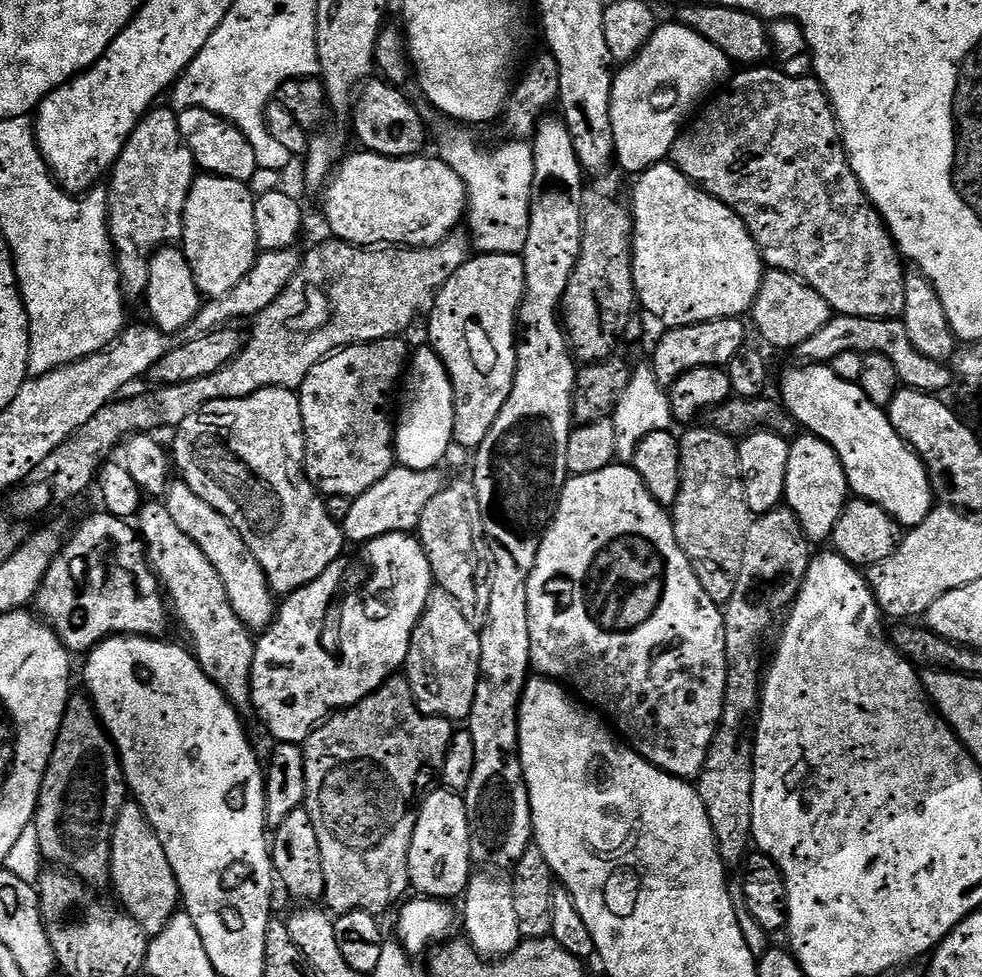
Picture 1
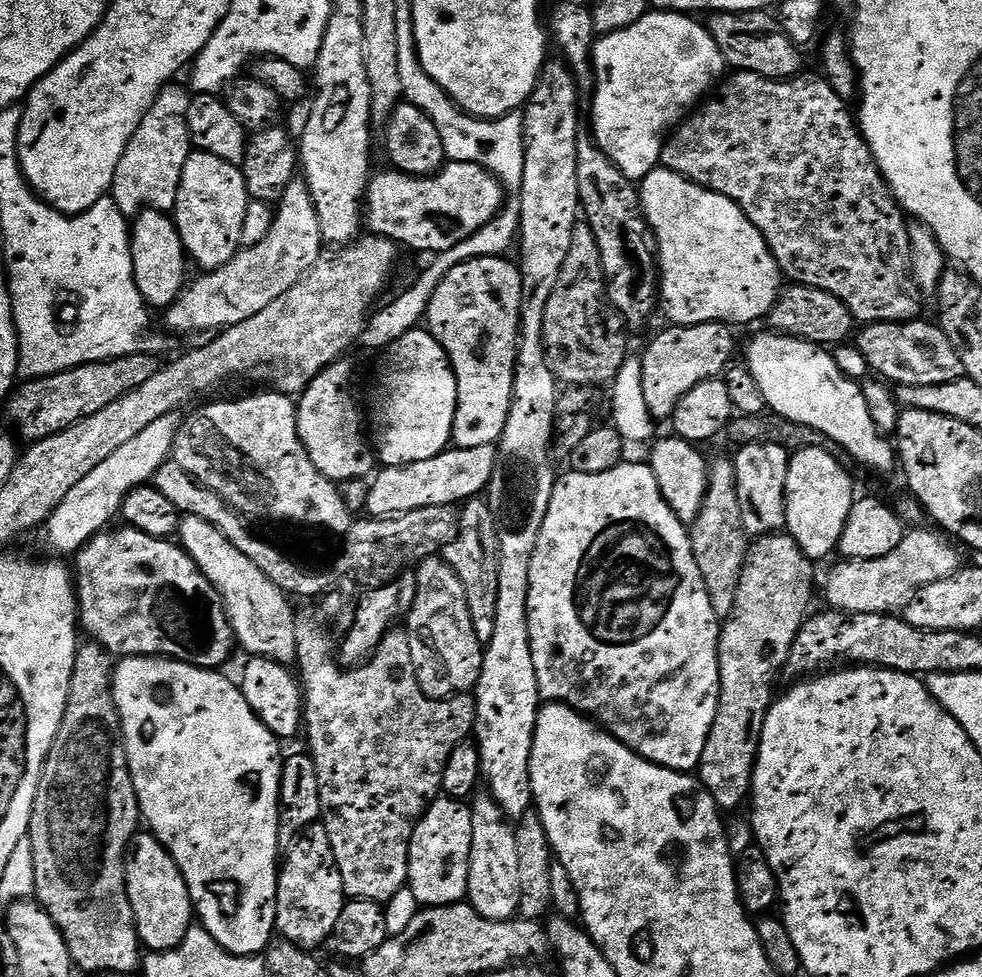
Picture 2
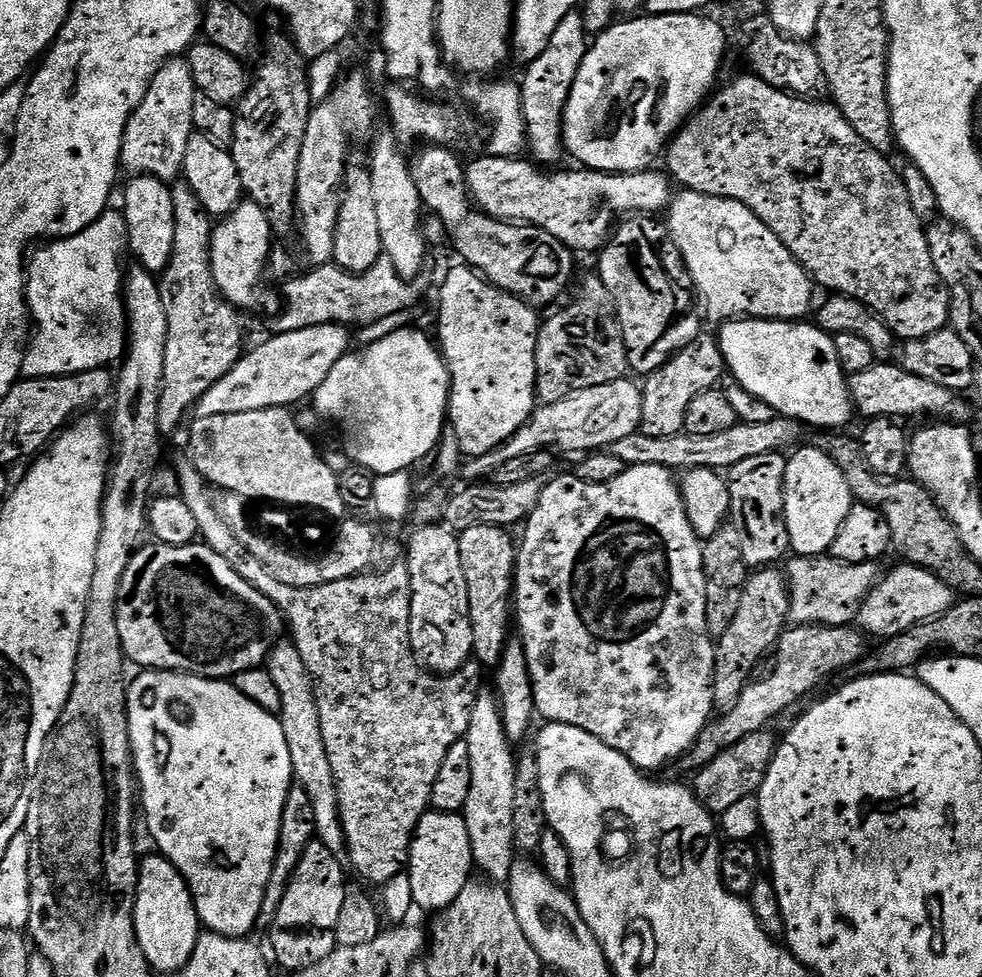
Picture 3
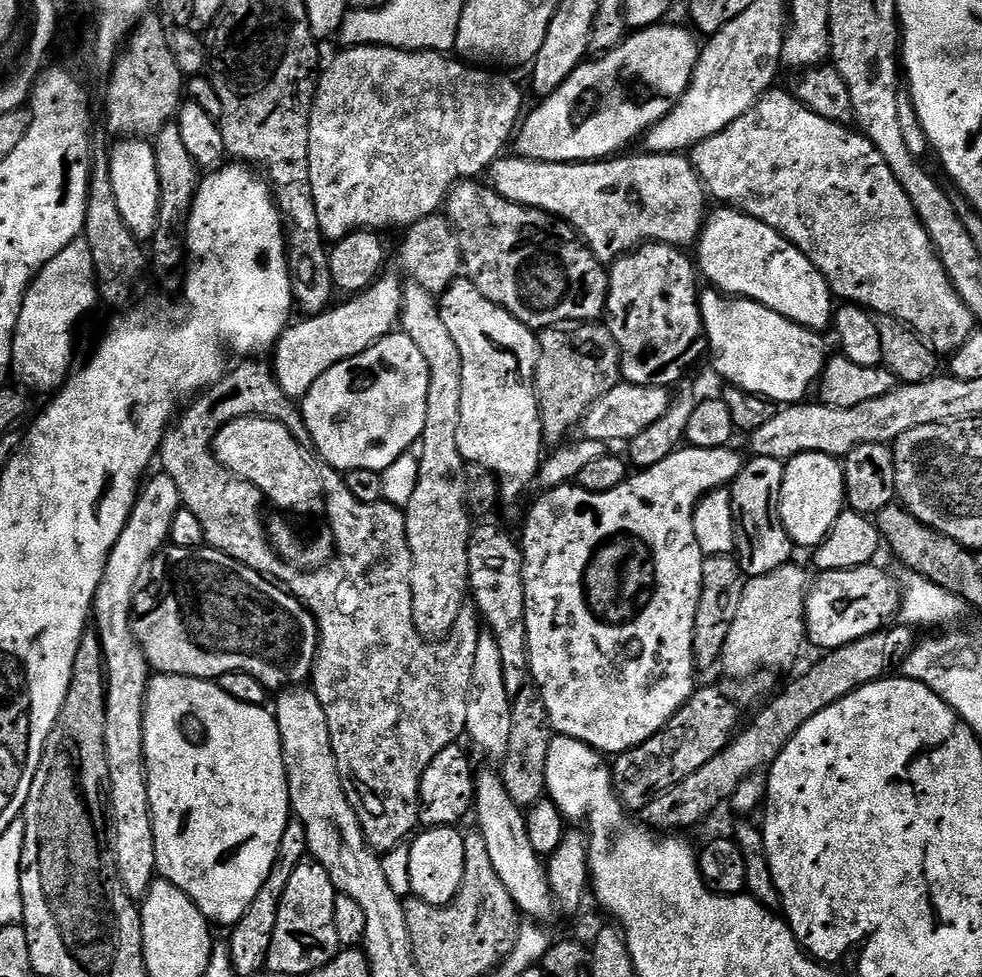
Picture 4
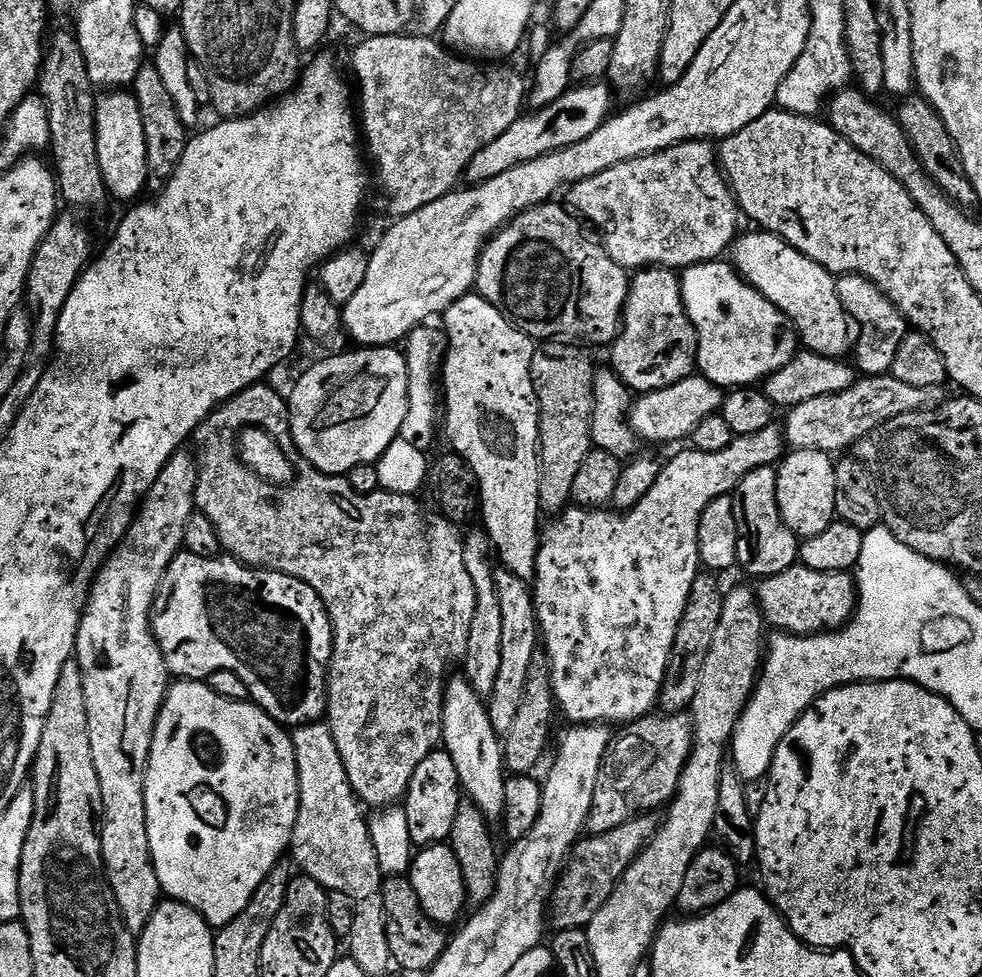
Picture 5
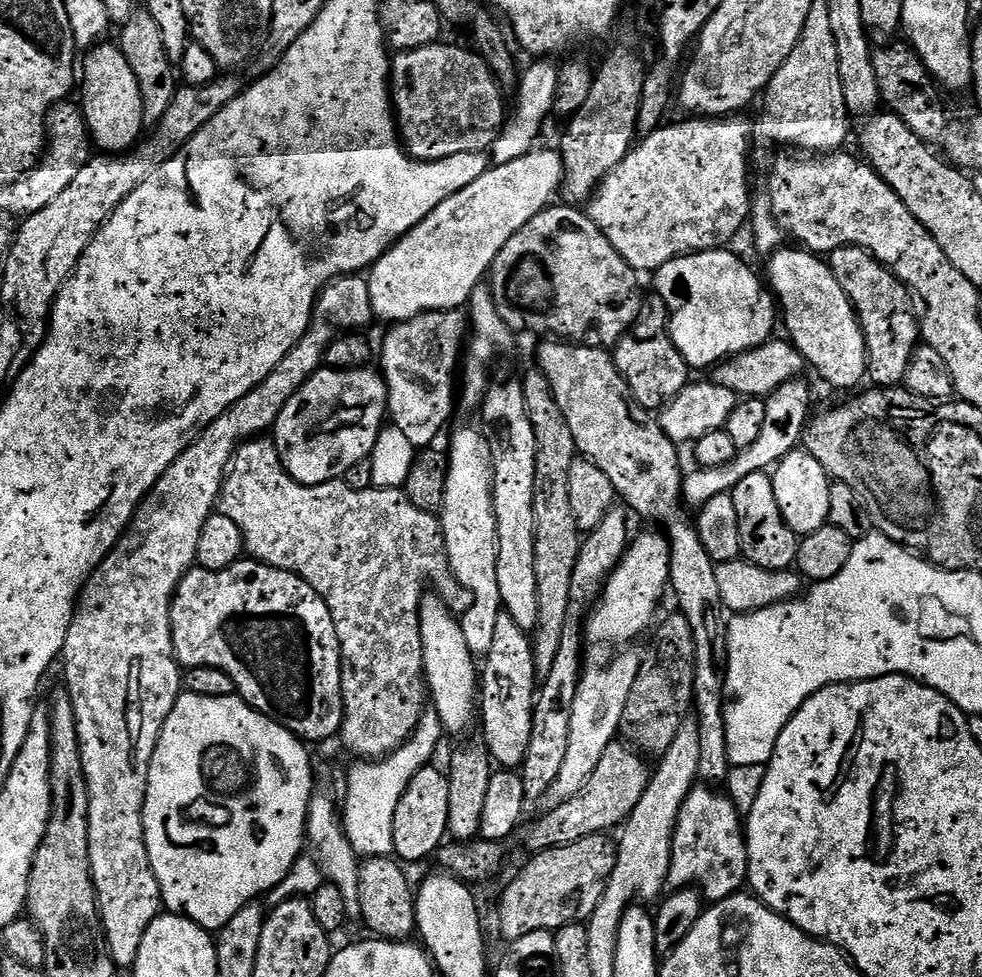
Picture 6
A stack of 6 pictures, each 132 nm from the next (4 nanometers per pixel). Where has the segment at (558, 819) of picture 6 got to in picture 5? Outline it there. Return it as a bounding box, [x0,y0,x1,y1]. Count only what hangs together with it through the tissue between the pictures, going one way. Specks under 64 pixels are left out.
[586,714,692,836]

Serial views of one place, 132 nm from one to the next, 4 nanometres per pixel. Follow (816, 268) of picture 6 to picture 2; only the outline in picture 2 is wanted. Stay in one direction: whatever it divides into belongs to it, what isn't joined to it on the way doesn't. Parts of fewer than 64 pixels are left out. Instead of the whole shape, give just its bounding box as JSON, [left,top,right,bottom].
[638,166,782,327]

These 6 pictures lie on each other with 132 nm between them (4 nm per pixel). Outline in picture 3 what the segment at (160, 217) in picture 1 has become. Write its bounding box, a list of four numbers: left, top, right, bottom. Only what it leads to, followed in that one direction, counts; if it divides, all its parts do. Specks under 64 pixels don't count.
[120,58,197,182]

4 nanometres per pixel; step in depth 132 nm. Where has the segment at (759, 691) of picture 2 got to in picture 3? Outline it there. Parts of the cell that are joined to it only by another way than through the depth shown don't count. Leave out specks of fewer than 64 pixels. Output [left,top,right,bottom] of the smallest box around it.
[712,566,790,710]

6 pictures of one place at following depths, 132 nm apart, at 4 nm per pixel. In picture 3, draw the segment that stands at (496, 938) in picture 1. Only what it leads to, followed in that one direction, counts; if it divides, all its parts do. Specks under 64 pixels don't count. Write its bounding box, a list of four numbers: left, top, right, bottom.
[462,688,516,883]

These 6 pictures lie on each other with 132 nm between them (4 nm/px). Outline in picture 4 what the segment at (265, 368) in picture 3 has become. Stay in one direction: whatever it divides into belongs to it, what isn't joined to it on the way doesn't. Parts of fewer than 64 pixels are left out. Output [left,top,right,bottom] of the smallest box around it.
[274,275,402,398]

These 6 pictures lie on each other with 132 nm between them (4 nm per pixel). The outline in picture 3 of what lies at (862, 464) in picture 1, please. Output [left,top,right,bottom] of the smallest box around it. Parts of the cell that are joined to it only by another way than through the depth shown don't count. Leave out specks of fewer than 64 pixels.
[718,318,854,430]

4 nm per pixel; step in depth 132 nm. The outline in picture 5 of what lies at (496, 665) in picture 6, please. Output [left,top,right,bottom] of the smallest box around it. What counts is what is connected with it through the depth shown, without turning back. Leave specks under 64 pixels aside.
[486,566,540,734]

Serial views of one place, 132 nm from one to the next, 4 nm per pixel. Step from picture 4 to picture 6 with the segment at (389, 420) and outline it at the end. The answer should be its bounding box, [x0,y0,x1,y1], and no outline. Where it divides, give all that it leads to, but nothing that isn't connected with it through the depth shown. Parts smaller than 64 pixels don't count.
[274,366,388,484]

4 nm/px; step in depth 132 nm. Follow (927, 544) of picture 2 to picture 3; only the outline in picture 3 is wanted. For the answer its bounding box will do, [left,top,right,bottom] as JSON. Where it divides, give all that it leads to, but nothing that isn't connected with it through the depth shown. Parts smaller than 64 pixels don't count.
[786,554,882,626]

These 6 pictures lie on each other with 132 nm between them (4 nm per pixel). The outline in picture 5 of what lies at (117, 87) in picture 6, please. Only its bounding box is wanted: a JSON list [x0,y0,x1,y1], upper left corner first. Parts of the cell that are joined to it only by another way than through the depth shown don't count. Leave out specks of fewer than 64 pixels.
[96,90,148,201]

